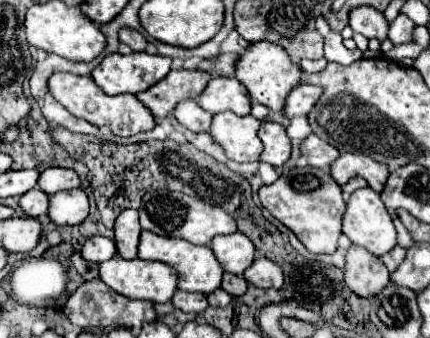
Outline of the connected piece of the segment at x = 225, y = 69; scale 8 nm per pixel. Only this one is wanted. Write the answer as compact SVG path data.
M221 54L215 60L205 60L203 66L207 66L205 70L209 70L209 72L217 72L219 76L233 76L237 58L239 58L237 54Z

